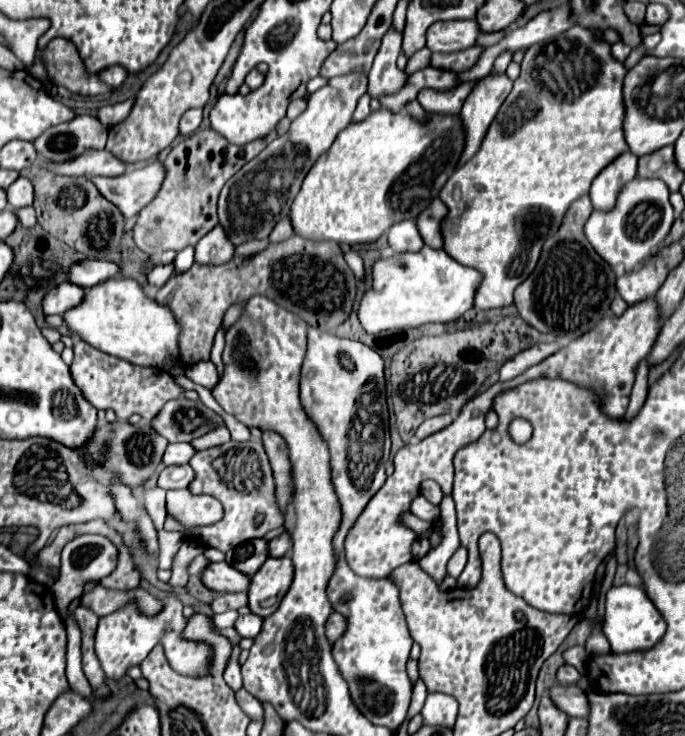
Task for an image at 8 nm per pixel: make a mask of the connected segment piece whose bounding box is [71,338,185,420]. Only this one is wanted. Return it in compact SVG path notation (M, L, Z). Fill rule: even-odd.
M75 338L73 352L75 358L71 364L71 376L73 382L81 388L85 400L91 402L95 408L115 410L119 420L127 420L131 414L141 414L145 420L151 420L159 414L165 402L175 400L185 392L185 388L181 388L169 372L159 368L135 366L127 360L115 358L111 354L95 350L93 346L87 346L81 338Z

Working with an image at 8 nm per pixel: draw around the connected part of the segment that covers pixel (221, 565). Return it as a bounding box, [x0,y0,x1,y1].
[203,562,251,592]

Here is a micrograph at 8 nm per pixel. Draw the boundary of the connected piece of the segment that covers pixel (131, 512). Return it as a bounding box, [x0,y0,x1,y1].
[111,480,157,552]

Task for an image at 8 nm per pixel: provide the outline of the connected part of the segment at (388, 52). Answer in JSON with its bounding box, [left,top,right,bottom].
[367,32,407,98]

